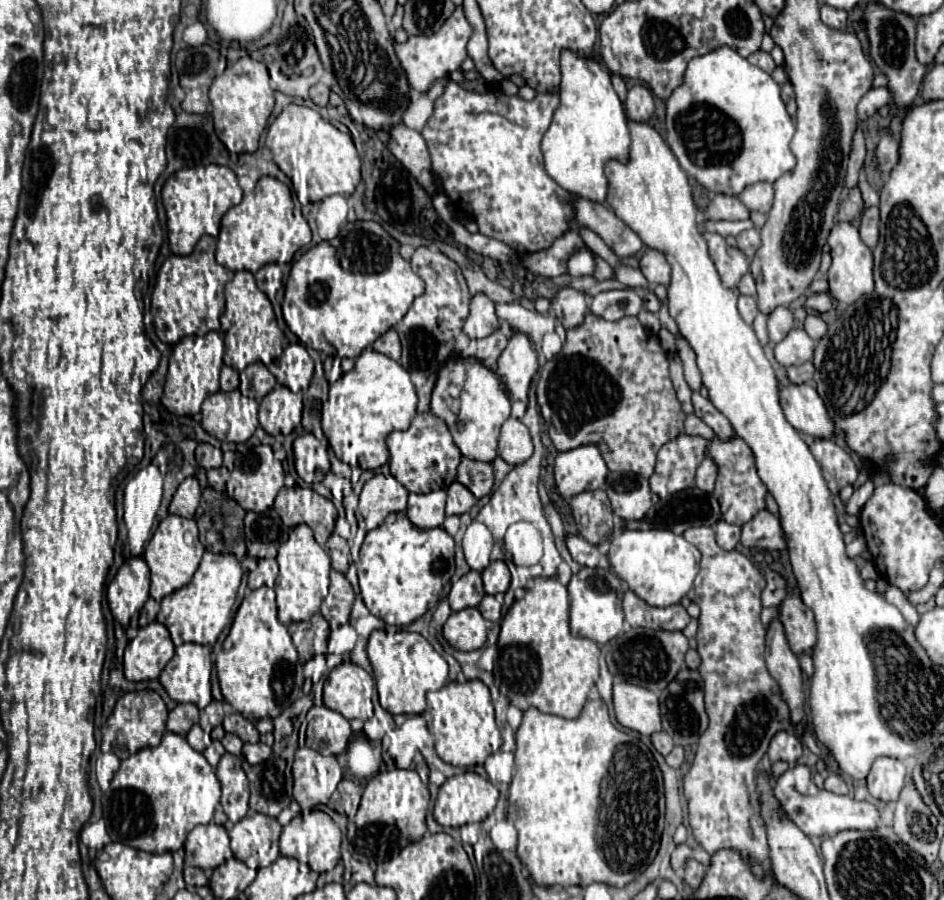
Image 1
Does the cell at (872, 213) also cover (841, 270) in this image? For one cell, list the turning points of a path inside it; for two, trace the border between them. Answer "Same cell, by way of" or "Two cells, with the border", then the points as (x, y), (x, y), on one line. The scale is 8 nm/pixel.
Two cells, with the border (858, 224), (860, 237), (862, 238), (862, 241), (871, 250), (873, 250)

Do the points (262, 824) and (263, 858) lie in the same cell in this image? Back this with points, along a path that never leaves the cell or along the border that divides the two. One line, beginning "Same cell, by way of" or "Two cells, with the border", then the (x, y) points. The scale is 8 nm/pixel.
Same cell, by way of (266, 841)

